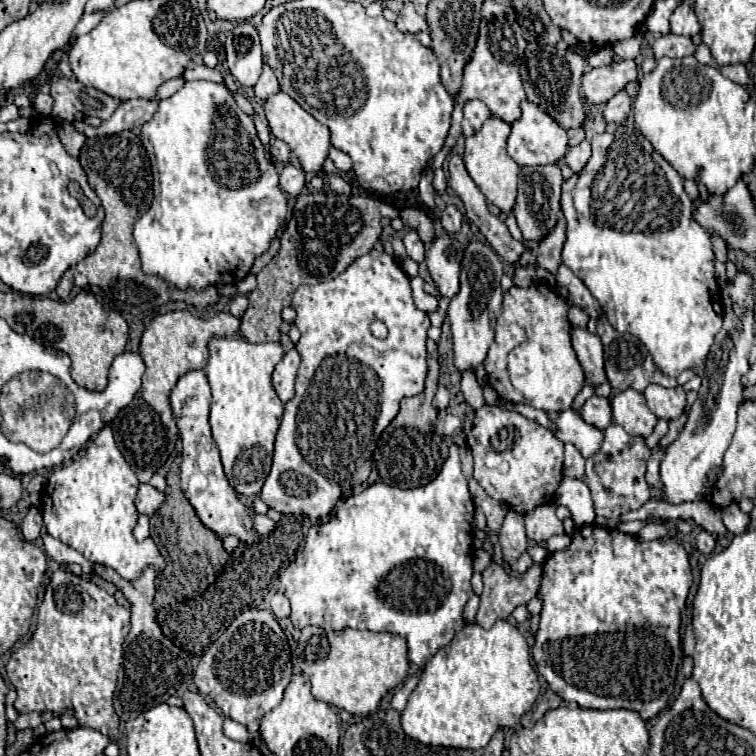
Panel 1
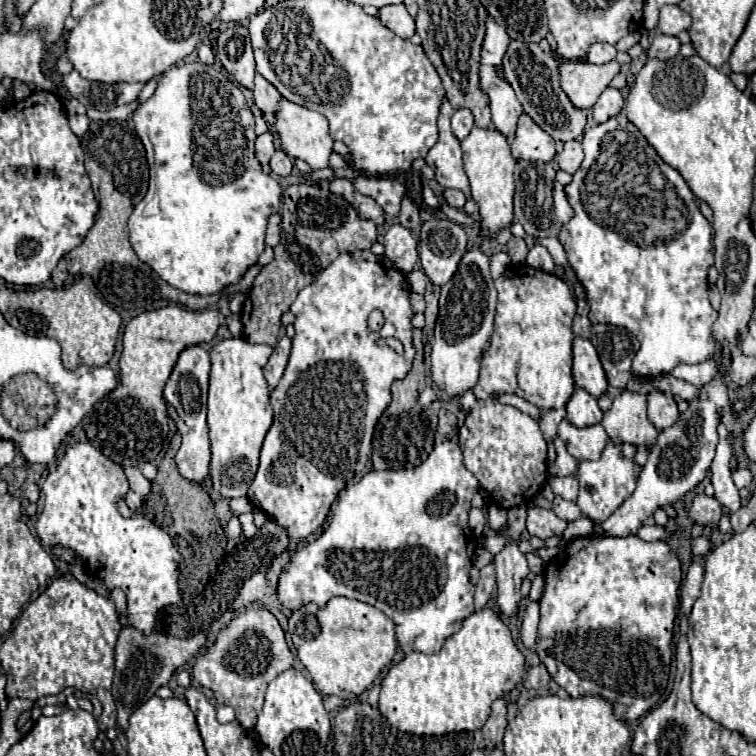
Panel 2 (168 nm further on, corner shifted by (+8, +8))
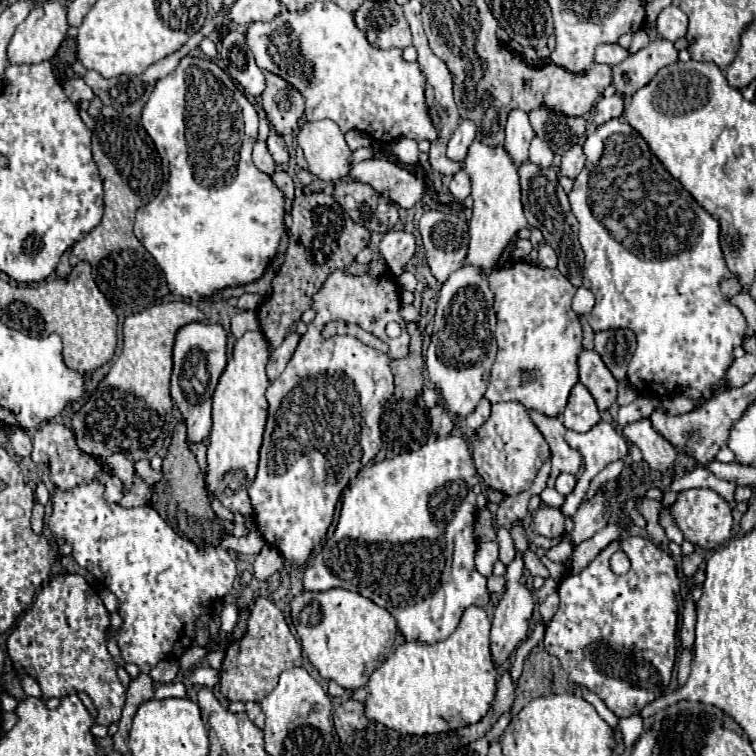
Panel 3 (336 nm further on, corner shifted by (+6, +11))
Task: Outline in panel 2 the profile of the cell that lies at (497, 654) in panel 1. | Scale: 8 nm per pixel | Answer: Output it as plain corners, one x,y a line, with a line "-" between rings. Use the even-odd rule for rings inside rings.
490,608
478,610
468,616
462,624
462,630
452,634
438,654
422,654
412,652
404,656
398,664
394,664
386,676
382,678
380,688
380,714
398,730
418,736
440,736
450,732
474,732
484,726
490,716
490,704
514,690
516,684
524,676
524,656
512,642
508,626
498,618
498,614

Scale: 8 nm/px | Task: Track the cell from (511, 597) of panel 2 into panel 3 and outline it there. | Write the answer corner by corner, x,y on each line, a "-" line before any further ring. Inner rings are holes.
514,557
512,563
506,565
506,573
504,573
506,589
504,589
504,595
502,595
502,599
500,599
500,603
498,603
496,611
494,611
494,617
492,617
490,641
492,641
492,659
494,659
496,667
510,657
510,653
516,649
516,645
528,633
528,625
530,625
532,609
534,609
534,599
532,599
530,589
520,583
522,575
524,575
524,561
520,557

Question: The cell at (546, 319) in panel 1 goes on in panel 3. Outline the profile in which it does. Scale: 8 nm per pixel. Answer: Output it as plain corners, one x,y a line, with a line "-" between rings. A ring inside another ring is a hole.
526,261
516,263
514,267
492,269
488,275
490,289
494,291
494,309
498,317
496,325
496,341
498,353
492,365
488,389
484,397
490,403
498,401
518,401
526,409
534,409
546,413
550,417
558,417
566,403
572,387
578,383
578,353
582,351
582,327
578,315
572,311
572,297
576,287
558,271
558,269
544,269
530,265

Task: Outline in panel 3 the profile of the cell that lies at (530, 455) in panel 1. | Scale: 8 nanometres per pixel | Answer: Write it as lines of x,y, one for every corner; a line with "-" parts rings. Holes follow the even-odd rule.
516,401
494,403
488,421
476,429
476,439
472,441
472,459
478,475
488,487
504,495
528,491
548,455
550,447
546,445
546,439
538,433
538,427
532,423
526,409

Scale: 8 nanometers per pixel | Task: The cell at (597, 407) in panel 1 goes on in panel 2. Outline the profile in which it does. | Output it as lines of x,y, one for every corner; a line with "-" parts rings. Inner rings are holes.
576,388
566,404
566,420
578,428
594,426
602,420
602,410
594,396
584,392
584,388

